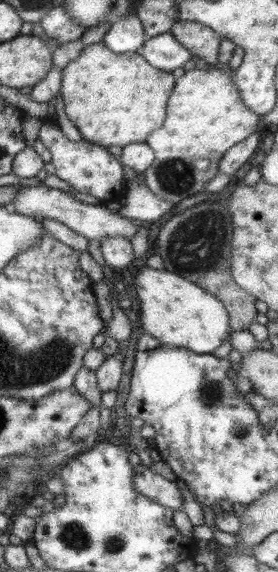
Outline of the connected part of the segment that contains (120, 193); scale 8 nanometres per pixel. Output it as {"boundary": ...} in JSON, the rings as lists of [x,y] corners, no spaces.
{"boundary":[[[44,118],[43,123],[39,131],[39,139],[52,154],[51,162],[56,168],[56,179],[66,181],[77,191],[94,195],[102,203],[119,202],[124,197],[123,165],[108,152],[108,148],[88,140],[69,139],[52,119]]]}

